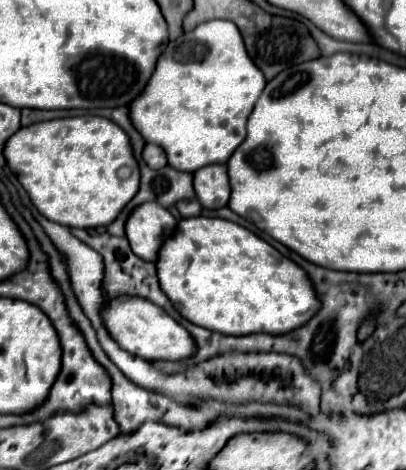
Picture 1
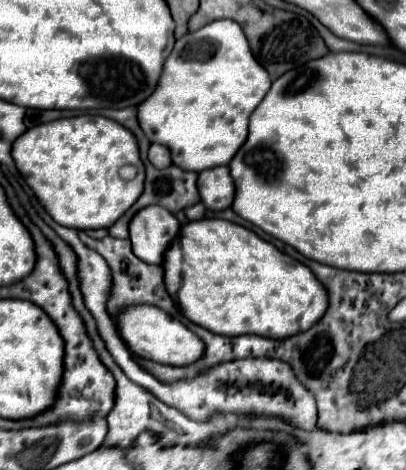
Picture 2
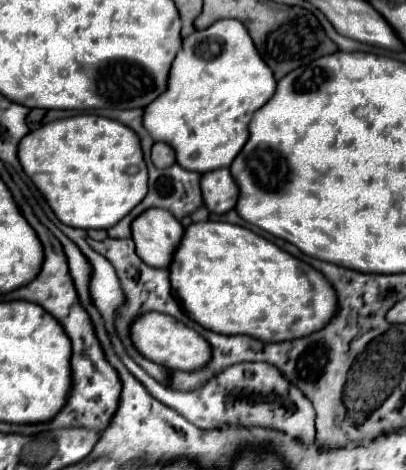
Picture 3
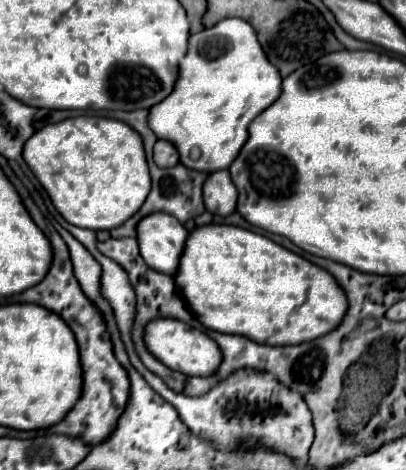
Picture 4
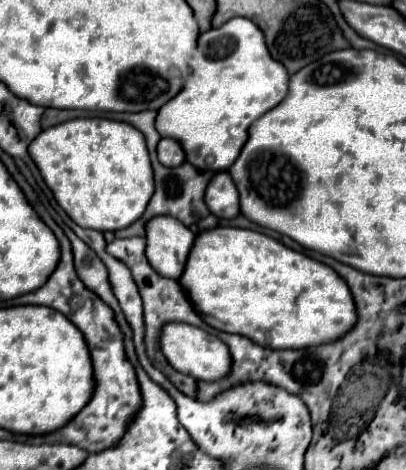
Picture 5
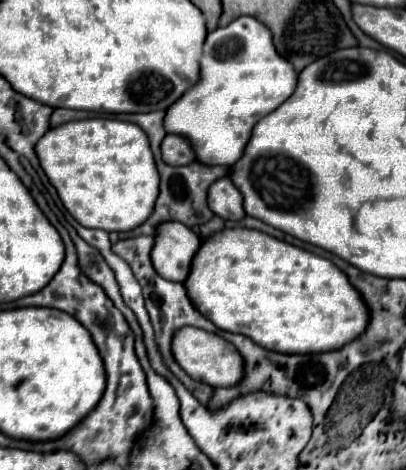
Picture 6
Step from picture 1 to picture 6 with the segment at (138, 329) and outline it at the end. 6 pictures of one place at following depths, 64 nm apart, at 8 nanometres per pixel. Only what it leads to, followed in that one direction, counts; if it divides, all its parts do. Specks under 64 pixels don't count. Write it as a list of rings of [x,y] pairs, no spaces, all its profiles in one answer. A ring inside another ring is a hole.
[[[182,328],[176,334],[176,340],[172,342],[172,352],[176,362],[188,372],[190,378],[210,384],[212,388],[228,388],[244,380],[244,358],[240,356],[234,344],[230,344],[218,334],[204,332],[200,328]]]

